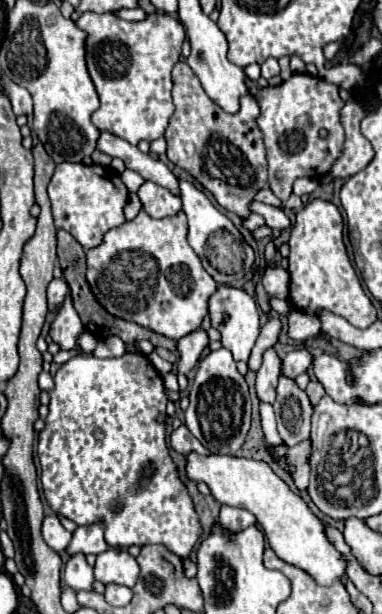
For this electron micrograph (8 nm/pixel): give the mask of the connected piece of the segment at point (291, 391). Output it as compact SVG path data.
M285 376L279 378L277 386L277 400L273 404L275 416L277 416L277 430L285 444L301 444L303 440L309 440L309 418L313 412L313 406L307 398L307 394L295 384L295 380L289 380Z

